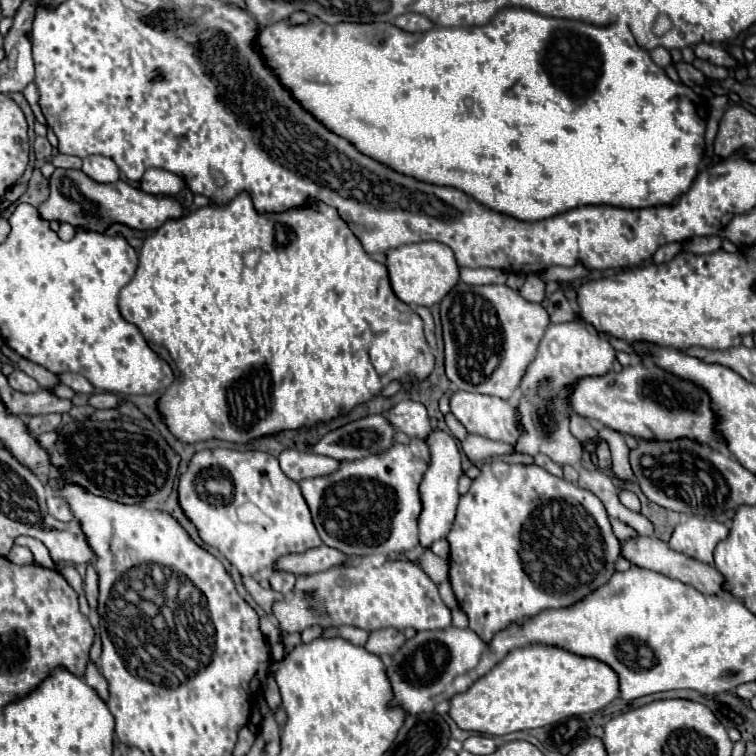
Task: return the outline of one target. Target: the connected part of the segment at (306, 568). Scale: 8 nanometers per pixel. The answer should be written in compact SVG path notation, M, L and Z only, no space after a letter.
M320 545L320 547L304 551L304 553L292 553L292 555L280 557L276 561L274 569L288 571L294 575L312 575L312 573L328 571L330 567L336 567L344 559L346 559L346 555L342 555L340 551L334 551L332 547Z

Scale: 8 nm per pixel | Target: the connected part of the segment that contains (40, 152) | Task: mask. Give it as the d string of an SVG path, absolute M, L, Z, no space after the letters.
M37 136L33 144L33 151L38 160L50 157L53 148L46 136Z

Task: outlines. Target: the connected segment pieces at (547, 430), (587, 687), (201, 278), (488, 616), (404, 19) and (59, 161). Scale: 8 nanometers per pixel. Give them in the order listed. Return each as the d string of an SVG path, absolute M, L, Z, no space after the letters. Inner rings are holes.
M566 321L550 325L540 341L534 361L528 365L516 409L520 413L518 427L522 431L516 451L518 453L544 453L558 465L578 465L582 459L582 445L570 433L570 395L572 387L584 377L600 377L612 369L614 347L594 331L586 329L580 321Z
M528 645L512 649L474 685L450 699L448 715L464 731L506 735L522 729L556 725L568 717L598 711L618 697L618 675L602 661L574 655L560 647Z
M240 193L226 207L200 207L188 211L182 219L166 221L158 231L154 231L140 251L140 261L134 279L120 291L118 297L120 315L134 323L142 337L154 351L162 347L168 351L168 363L174 373L174 381L158 399L158 411L170 429L170 433L182 443L198 443L208 439L222 439L230 443L250 443L264 435L274 435L280 431L294 431L300 427L314 427L318 423L328 423L346 411L352 411L356 405L362 405L376 397L392 381L410 381L410 377L422 381L434 369L434 357L424 339L422 319L402 303L390 289L386 265L372 261L352 231L338 219L338 213L322 205L320 209L292 209L280 215L258 215L252 207L248 193ZM260 249L262 257L254 269L248 269L242 263L246 251Z
M482 463L480 475L472 481L468 493L460 497L448 541L452 555L452 589L470 619L468 627L484 641L490 641L492 635L508 627L510 621L520 623L544 609L574 605L610 579L614 563L620 557L620 541L612 535L602 501L590 491L574 487L566 479L554 477L534 463Z
M404 13L394 21L396 27L402 27L404 31L416 33L416 31L430 31L432 27L436 27L428 17L418 15L418 13Z
M60 153L60 155L56 155L52 159L52 165L60 167L60 169L80 169L82 167L82 159Z

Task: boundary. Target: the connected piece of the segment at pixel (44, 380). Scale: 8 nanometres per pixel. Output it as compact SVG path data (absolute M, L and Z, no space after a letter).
M20 359L18 361L18 369L22 369L26 375L30 375L32 379L38 381L40 387L54 387L58 383L58 377L50 371L46 371L44 367L38 367L36 363L30 363L28 359Z

